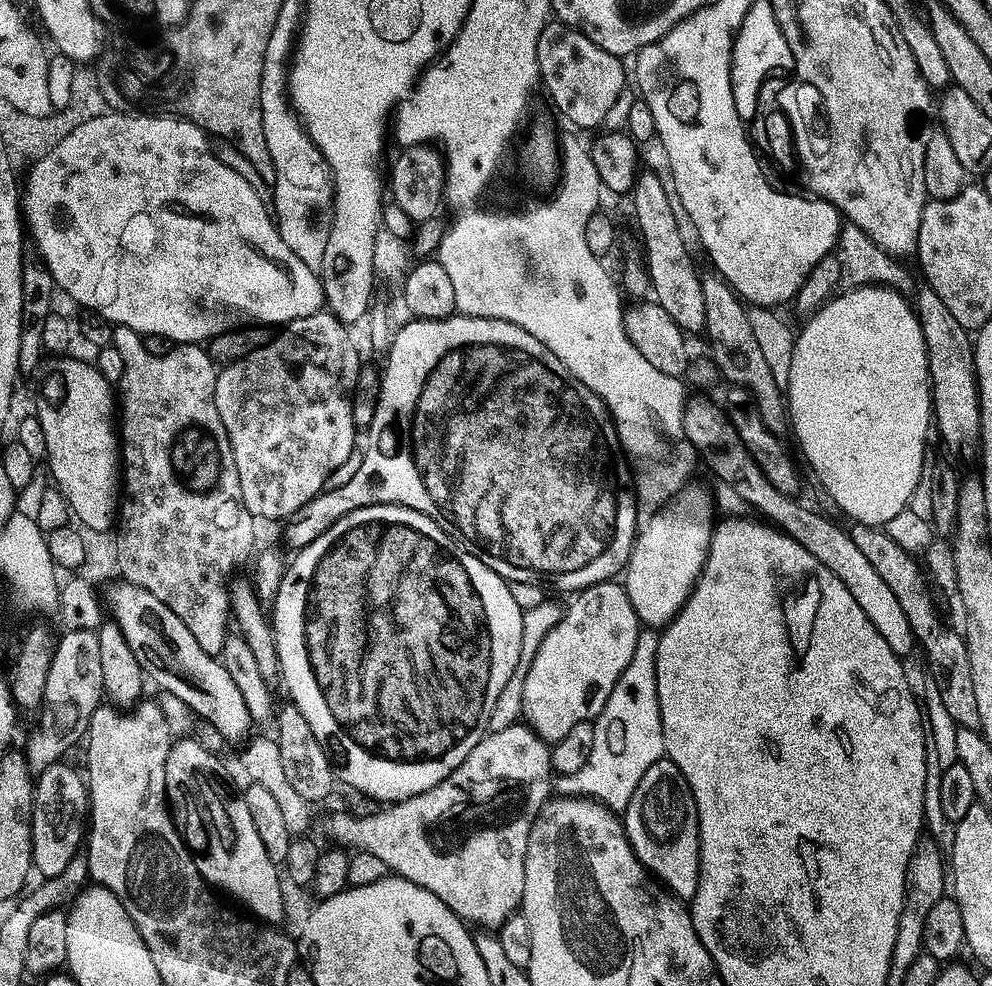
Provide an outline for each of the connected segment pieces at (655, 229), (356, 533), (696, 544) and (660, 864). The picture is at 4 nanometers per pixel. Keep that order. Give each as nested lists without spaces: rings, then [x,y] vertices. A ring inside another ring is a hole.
[[[645,170],[641,171],[635,189],[630,196],[630,201],[632,200],[633,206],[636,207],[636,224],[640,227],[641,234],[644,235],[644,248],[648,251],[646,267],[648,270],[650,288],[654,293],[655,303],[660,304],[662,310],[666,310],[666,314],[670,314],[670,318],[674,318],[676,325],[679,326],[685,334],[692,334],[692,332],[703,333],[708,327],[708,323],[706,322],[706,294],[702,294],[704,281],[701,273],[696,273],[696,264],[692,261],[691,254],[688,253],[688,244],[684,241],[683,234],[680,233],[681,217],[674,207],[674,200],[670,195],[669,185],[667,183],[665,184],[666,185],[664,185],[654,173],[645,172]]]
[[[387,504],[370,510],[363,508],[357,512],[351,512],[346,518],[342,518],[326,534],[322,534],[313,544],[299,549],[295,553],[296,557],[290,560],[287,565],[284,577],[288,582],[294,582],[300,594],[306,594],[304,602],[312,604],[326,604],[324,600],[332,600],[330,586],[334,586],[334,600],[344,602],[352,600],[354,596],[358,602],[368,602],[368,658],[366,662],[344,662],[344,670],[332,670],[328,676],[352,676],[350,684],[312,684],[312,686],[290,686],[286,689],[287,699],[295,704],[298,710],[310,722],[310,730],[314,730],[314,738],[322,742],[322,746],[328,751],[338,765],[338,776],[344,780],[356,792],[361,792],[364,796],[369,796],[372,800],[381,800],[381,805],[391,806],[399,804],[401,800],[409,800],[415,796],[426,794],[434,790],[470,754],[482,743],[485,736],[489,735],[490,728],[487,728],[488,719],[492,716],[492,711],[496,708],[496,703],[500,700],[500,695],[508,688],[508,683],[512,680],[512,675],[516,672],[516,667],[520,664],[520,655],[524,652],[524,616],[525,609],[514,602],[514,594],[509,581],[498,578],[498,574],[486,570],[478,558],[470,558],[467,554],[457,552],[454,546],[446,543],[445,538],[438,531],[438,526],[432,525],[430,518],[422,518],[422,514],[414,514],[414,510],[402,510],[396,504]]]
[[[683,500],[679,501],[680,508],[668,506],[653,515],[656,517],[639,533],[632,556],[628,559],[626,587],[641,625],[652,630],[667,628],[680,615],[700,583],[712,550],[714,523],[711,502]],[[636,584],[688,584],[688,588],[636,588]]]
[[[665,758],[646,770],[646,778],[642,778],[630,806],[622,813],[625,834],[641,866],[655,879],[657,876],[680,902],[692,901],[700,885],[700,824],[692,824],[684,812],[672,816],[668,804],[696,804],[695,796],[688,800],[691,795],[692,787],[682,770]]]

